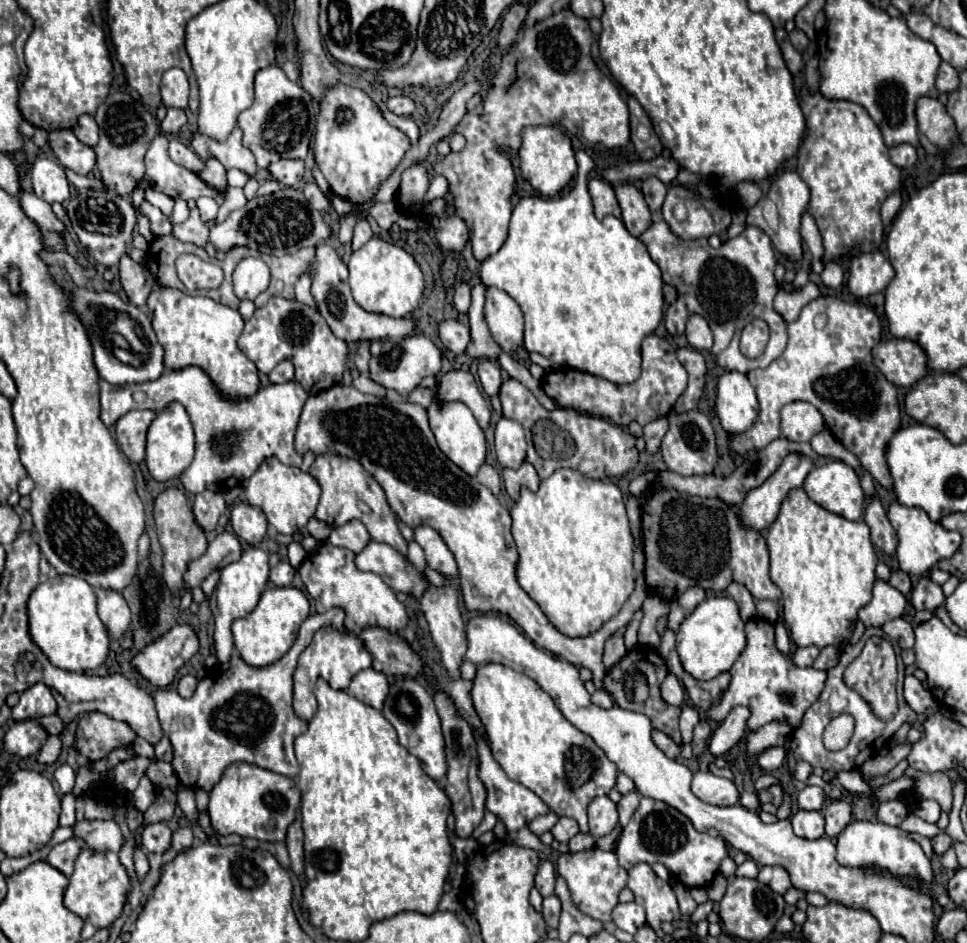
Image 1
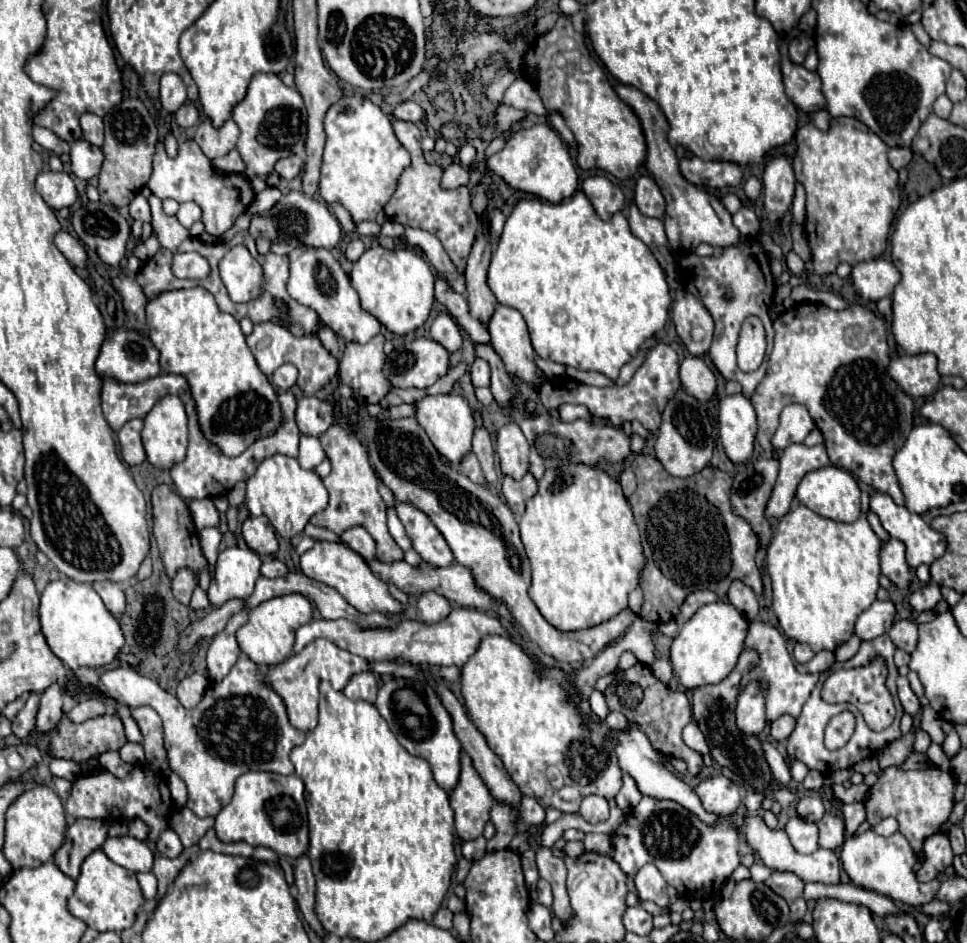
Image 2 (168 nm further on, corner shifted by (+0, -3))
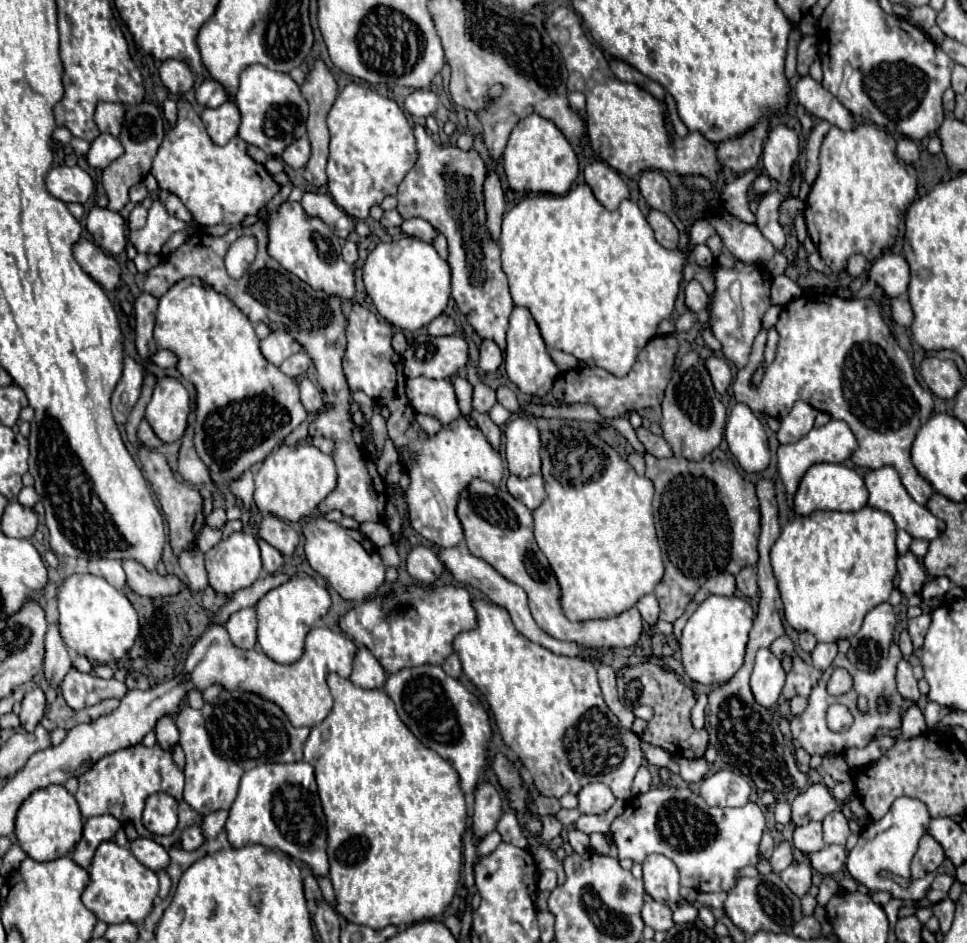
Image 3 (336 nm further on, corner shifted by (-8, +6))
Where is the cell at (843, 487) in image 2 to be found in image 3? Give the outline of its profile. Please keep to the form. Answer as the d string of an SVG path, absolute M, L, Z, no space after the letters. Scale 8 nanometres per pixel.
M818 463L812 465L800 481L800 487L794 495L794 511L800 517L806 517L818 509L830 511L858 511L868 501L868 489L864 479L850 467L840 463Z

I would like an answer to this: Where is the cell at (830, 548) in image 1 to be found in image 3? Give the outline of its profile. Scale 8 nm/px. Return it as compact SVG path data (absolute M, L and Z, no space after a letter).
M862 507L860 511L854 511L854 513L842 513L842 511L814 511L812 515L808 517L796 517L792 519L780 533L776 545L774 545L774 551L770 553L772 555L772 569L774 569L774 577L776 577L776 583L778 583L778 591L780 591L780 597L782 597L782 603L784 603L784 617L786 621L796 629L796 631L808 631L812 633L818 641L840 641L840 639L850 639L850 635L856 635L862 621L864 621L864 615L888 601L892 589L894 589L894 575L896 575L896 525L894 525L894 519L886 513L886 511L878 511L878 509L872 509L872 507Z

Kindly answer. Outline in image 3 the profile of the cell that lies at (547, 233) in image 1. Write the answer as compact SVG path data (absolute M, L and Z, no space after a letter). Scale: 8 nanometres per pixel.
M586 183L568 191L568 195L532 195L524 197L504 213L502 235L502 271L508 277L514 305L526 307L548 349L574 355L586 365L600 367L616 377L624 377L634 365L638 353L656 335L658 323L674 311L678 291L658 291L652 281L682 279L684 253L668 251L654 239L640 207L626 199L616 211L604 209Z

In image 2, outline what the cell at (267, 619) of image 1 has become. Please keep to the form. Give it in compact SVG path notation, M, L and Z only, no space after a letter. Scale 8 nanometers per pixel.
M288 594L288 596L278 596L272 600L266 600L250 610L248 624L244 624L236 632L238 646L256 664L272 666L272 664L284 662L292 654L296 630L300 626L308 624L310 620L312 620L312 604L302 594Z

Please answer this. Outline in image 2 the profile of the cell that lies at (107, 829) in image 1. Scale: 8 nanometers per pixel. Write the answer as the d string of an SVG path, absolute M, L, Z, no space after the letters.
M108 836L102 844L102 850L112 862L124 866L130 872L148 872L154 862L154 854L146 842L140 842L132 836Z

